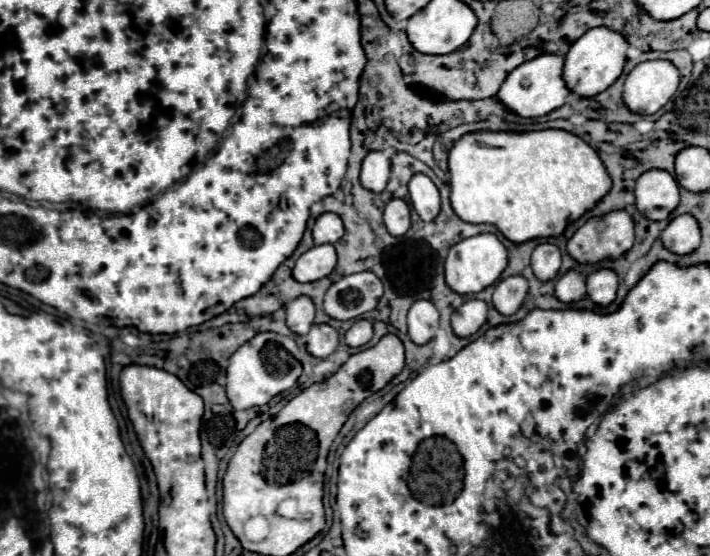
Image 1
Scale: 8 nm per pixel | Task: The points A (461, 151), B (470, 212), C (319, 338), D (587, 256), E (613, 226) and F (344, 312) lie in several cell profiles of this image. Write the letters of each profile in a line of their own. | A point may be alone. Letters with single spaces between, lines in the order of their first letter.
A B
C
D E
F

